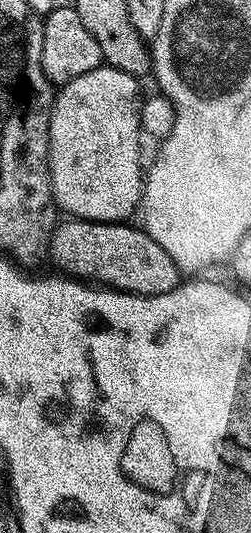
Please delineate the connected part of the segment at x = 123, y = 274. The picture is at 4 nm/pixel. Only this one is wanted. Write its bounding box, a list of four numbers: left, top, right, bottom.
[50,221,182,294]

